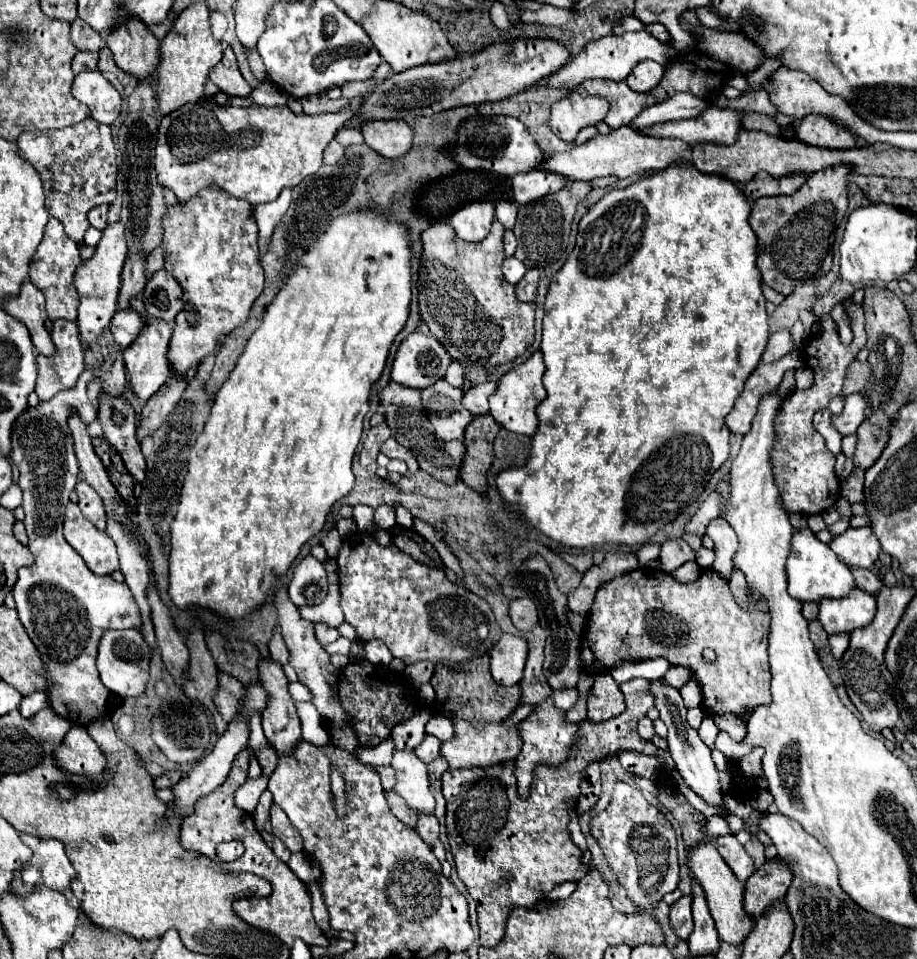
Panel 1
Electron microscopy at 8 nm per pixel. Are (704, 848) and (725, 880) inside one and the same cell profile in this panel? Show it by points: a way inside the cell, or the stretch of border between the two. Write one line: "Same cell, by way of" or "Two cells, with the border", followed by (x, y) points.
Same cell, by way of (726, 877)

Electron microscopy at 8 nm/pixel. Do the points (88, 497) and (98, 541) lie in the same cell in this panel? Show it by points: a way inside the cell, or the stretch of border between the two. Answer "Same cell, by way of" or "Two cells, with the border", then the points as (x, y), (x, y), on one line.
Two cells, with the border (78, 503), (79, 507), (81, 508), (81, 511), (83, 512), (83, 515), (91, 523), (93, 523), (93, 525), (97, 527), (98, 530), (105, 530)

